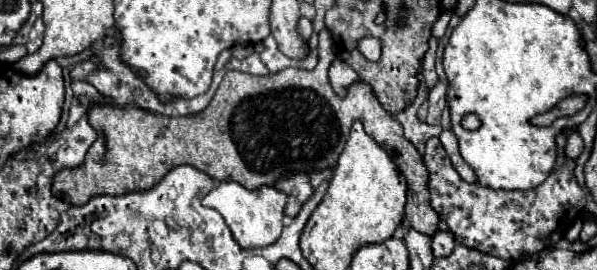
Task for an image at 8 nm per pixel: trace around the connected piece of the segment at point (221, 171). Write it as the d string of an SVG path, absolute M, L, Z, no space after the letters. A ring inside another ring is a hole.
M323 57L313 71L287 67L279 73L271 73L265 77L241 73L241 71L227 71L215 97L207 105L205 111L187 117L165 117L159 113L149 113L137 105L127 107L109 107L109 105L95 105L91 103L87 109L87 117L93 129L97 129L99 139L91 145L85 163L75 169L63 169L53 179L53 195L71 203L71 205L85 205L91 197L97 195L123 195L133 191L147 191L169 173L169 169L177 165L193 165L219 181L237 181L245 189L259 189L261 185L275 185L281 177L289 177L289 173L305 173L311 175L315 171L335 167L351 125L355 119L361 119L365 131L393 157L399 165L401 173L407 179L407 205L405 217L409 219L411 227L419 233L433 235L439 225L439 215L433 211L429 203L429 189L427 189L427 169L423 165L421 155L413 145L405 145L403 127L381 107L373 89L365 81L357 81L349 87L345 97L339 97L327 79Z

